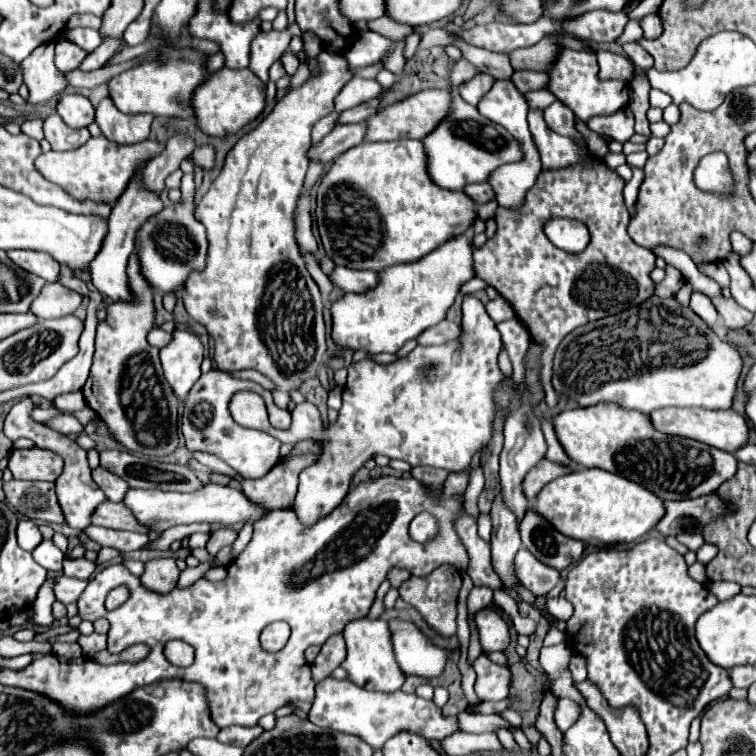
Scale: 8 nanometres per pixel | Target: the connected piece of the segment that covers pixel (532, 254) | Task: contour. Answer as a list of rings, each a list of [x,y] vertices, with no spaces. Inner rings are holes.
[[[584,141],[574,143],[584,151],[582,161],[568,169],[542,171],[520,209],[498,207],[494,217],[498,223],[496,235],[474,251],[476,277],[494,287],[524,323],[530,339],[544,345],[540,381],[544,381],[548,407],[554,407],[558,401],[550,383],[552,357],[558,343],[586,321],[616,315],[654,295],[650,271],[655,267],[656,256],[636,245],[626,233],[630,221],[622,197],[626,183],[602,159],[592,157]],[[552,217],[582,221],[590,231],[588,247],[574,255],[552,245],[544,235],[544,225]]]

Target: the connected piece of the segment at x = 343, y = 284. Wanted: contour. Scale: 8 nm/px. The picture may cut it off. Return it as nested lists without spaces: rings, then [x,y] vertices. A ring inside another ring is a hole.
[[[336,267],[328,279],[332,281],[334,287],[342,289],[342,291],[354,291],[354,293],[362,293],[370,287],[376,285],[378,275],[372,271],[354,271],[348,267]]]

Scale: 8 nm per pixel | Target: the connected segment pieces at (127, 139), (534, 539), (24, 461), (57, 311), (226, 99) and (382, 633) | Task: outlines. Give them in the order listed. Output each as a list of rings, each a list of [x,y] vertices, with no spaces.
[[[104,97],[96,107],[96,123],[100,125],[102,135],[120,145],[148,139],[152,119],[154,117],[150,113],[120,113],[120,109],[112,105],[110,97]]]
[[[526,511],[522,519],[522,545],[544,565],[558,571],[568,569],[578,563],[584,553],[584,543],[564,537],[552,525],[548,525],[540,515]]]
[[[40,447],[32,449],[14,449],[8,459],[8,469],[14,479],[32,479],[32,481],[56,481],[60,477],[60,469],[64,469],[64,461],[56,457],[56,453]]]
[[[46,283],[40,295],[32,301],[30,311],[38,319],[60,319],[78,309],[82,295],[60,285],[60,283]]]
[[[222,67],[196,89],[192,107],[196,107],[194,109],[196,125],[204,133],[224,137],[224,135],[238,133],[244,125],[248,125],[262,113],[262,109],[266,107],[266,89],[264,83],[250,69],[232,71],[228,67]]]
[[[366,617],[352,621],[344,629],[344,639],[346,639],[346,659],[342,661],[342,667],[352,683],[368,691],[382,691],[382,693],[394,693],[402,689],[406,675],[396,661],[392,647],[392,633],[386,621],[366,619]]]

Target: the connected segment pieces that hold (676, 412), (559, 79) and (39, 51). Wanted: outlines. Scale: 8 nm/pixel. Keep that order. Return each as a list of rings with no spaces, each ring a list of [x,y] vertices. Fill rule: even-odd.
[[[668,407],[668,409],[654,411],[650,415],[650,419],[652,419],[652,425],[656,425],[656,429],[662,431],[662,433],[690,437],[690,439],[702,441],[706,445],[718,447],[722,451],[728,451],[728,453],[732,453],[734,449],[744,445],[746,439],[748,439],[748,425],[746,425],[744,417],[740,417],[732,409],[710,411],[710,409],[676,409],[676,407]]]
[[[564,49],[556,59],[554,69],[550,71],[548,89],[558,97],[558,101],[568,105],[574,111],[574,115],[582,121],[588,121],[594,115],[612,115],[622,107],[626,107],[630,101],[628,85],[622,85],[620,81],[604,81],[598,77],[598,63],[594,53],[572,49]]]
[[[54,43],[36,47],[30,57],[22,61],[22,73],[30,89],[28,103],[44,103],[66,89],[66,81],[54,65]]]

